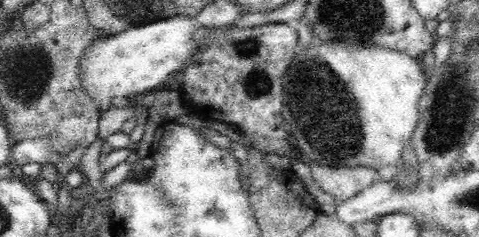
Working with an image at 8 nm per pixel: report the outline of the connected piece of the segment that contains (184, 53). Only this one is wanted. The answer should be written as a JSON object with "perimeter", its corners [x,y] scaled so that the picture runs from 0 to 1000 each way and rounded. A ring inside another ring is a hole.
{"perimeter":[[[372,68],[317,93],[307,110],[273,114],[242,148],[209,152],[182,207],[169,266],[167,342],[213,473],[236,414],[271,409],[286,422],[301,388],[330,371],[355,316],[382,295],[409,211],[401,76]]]}

